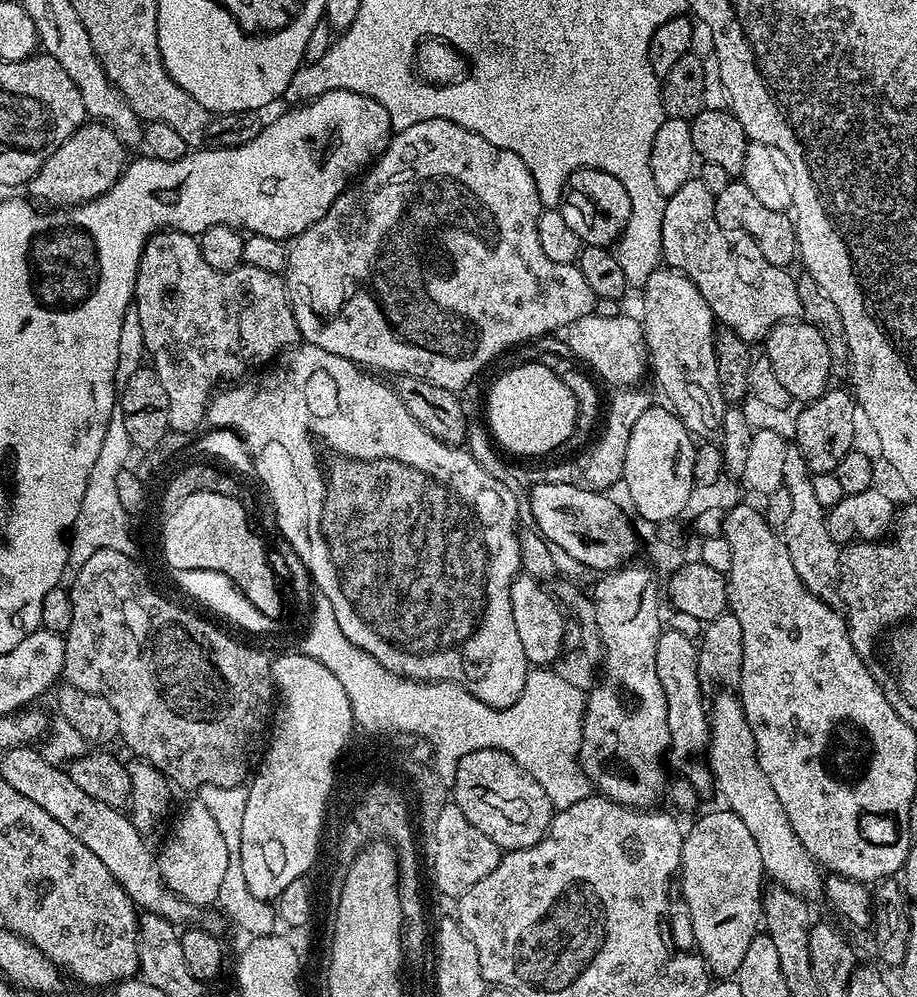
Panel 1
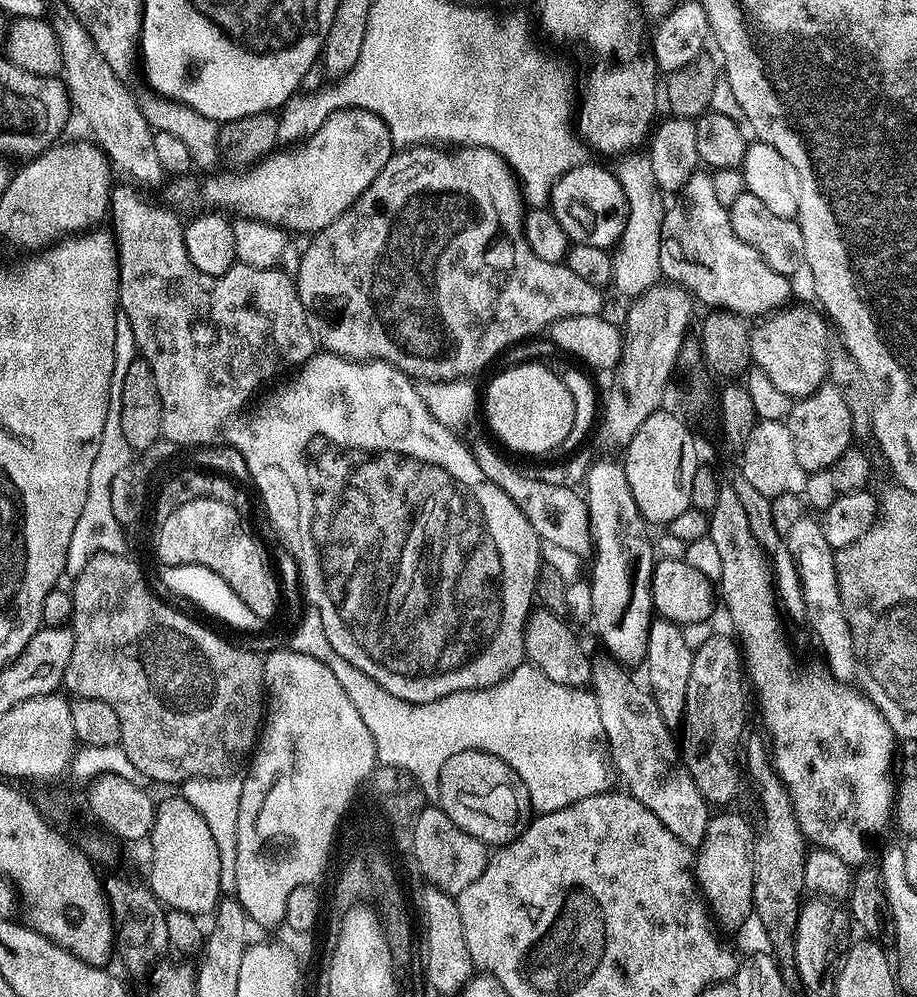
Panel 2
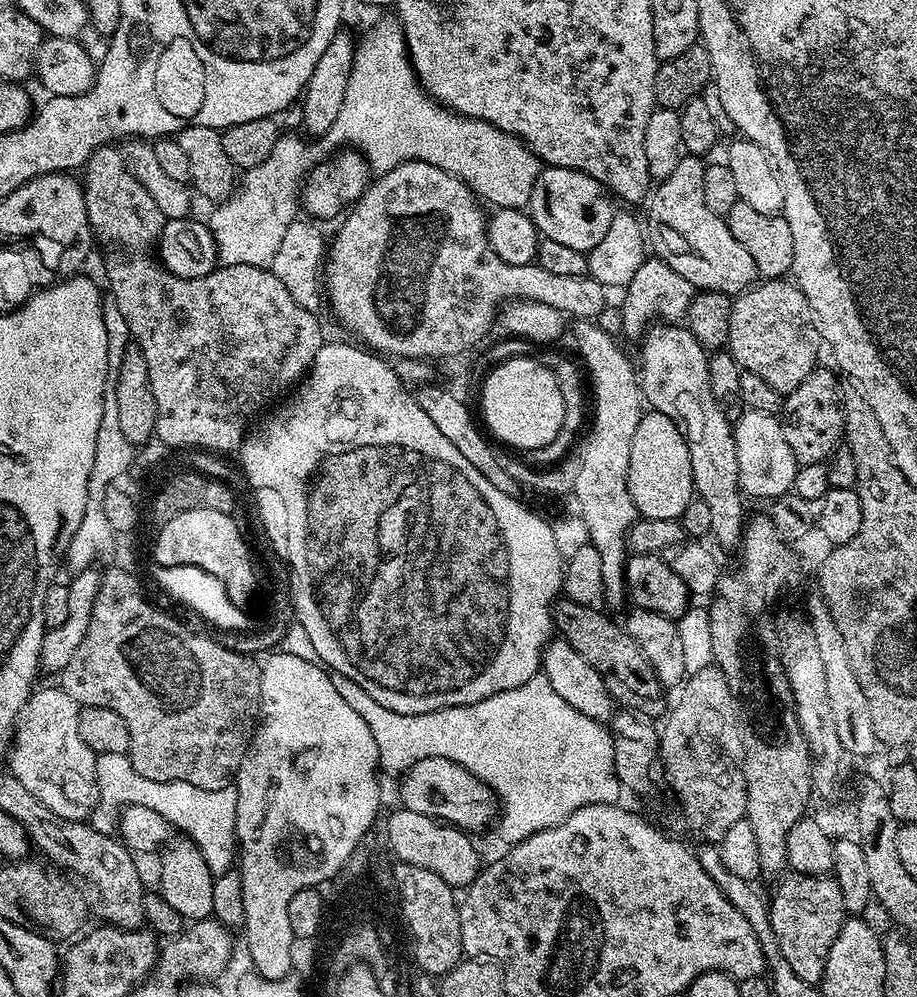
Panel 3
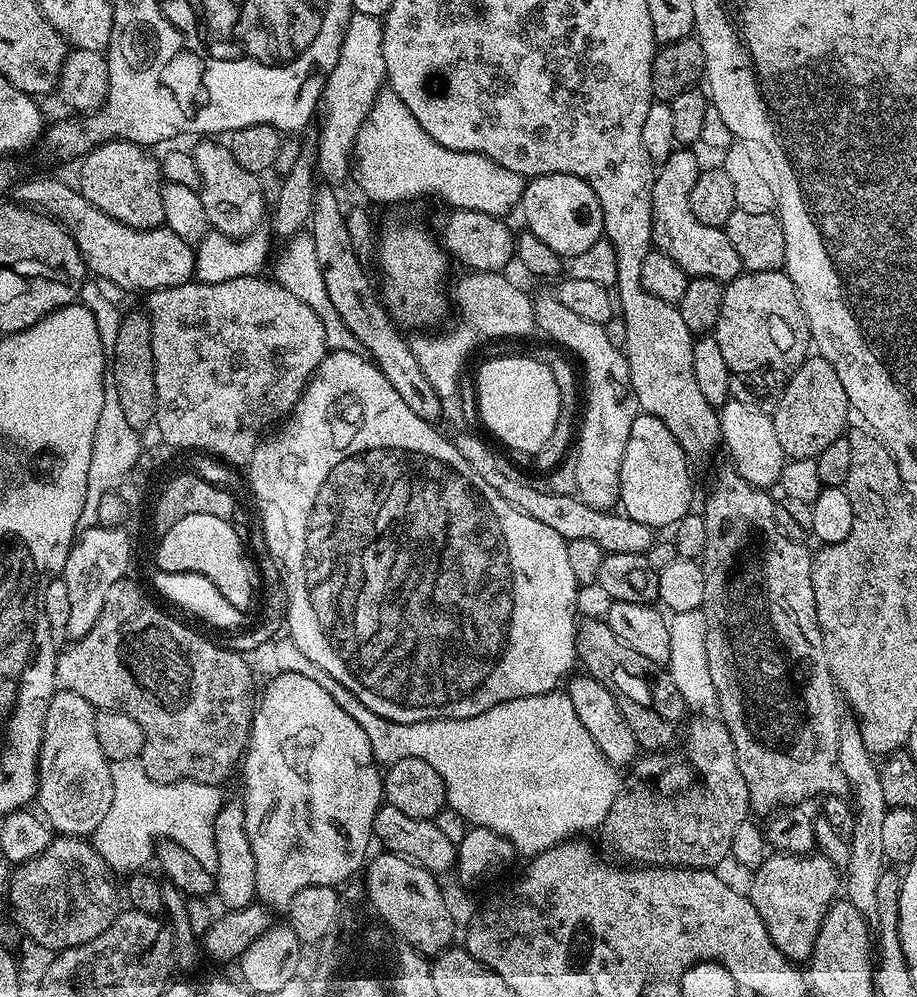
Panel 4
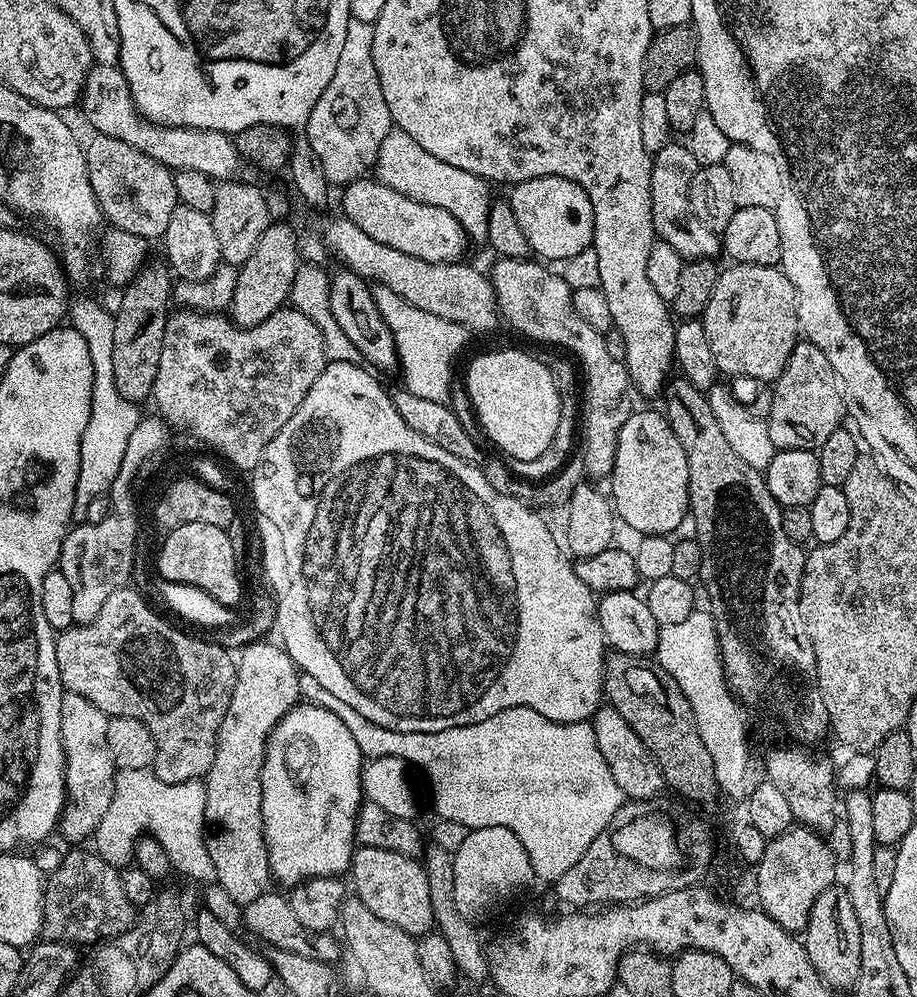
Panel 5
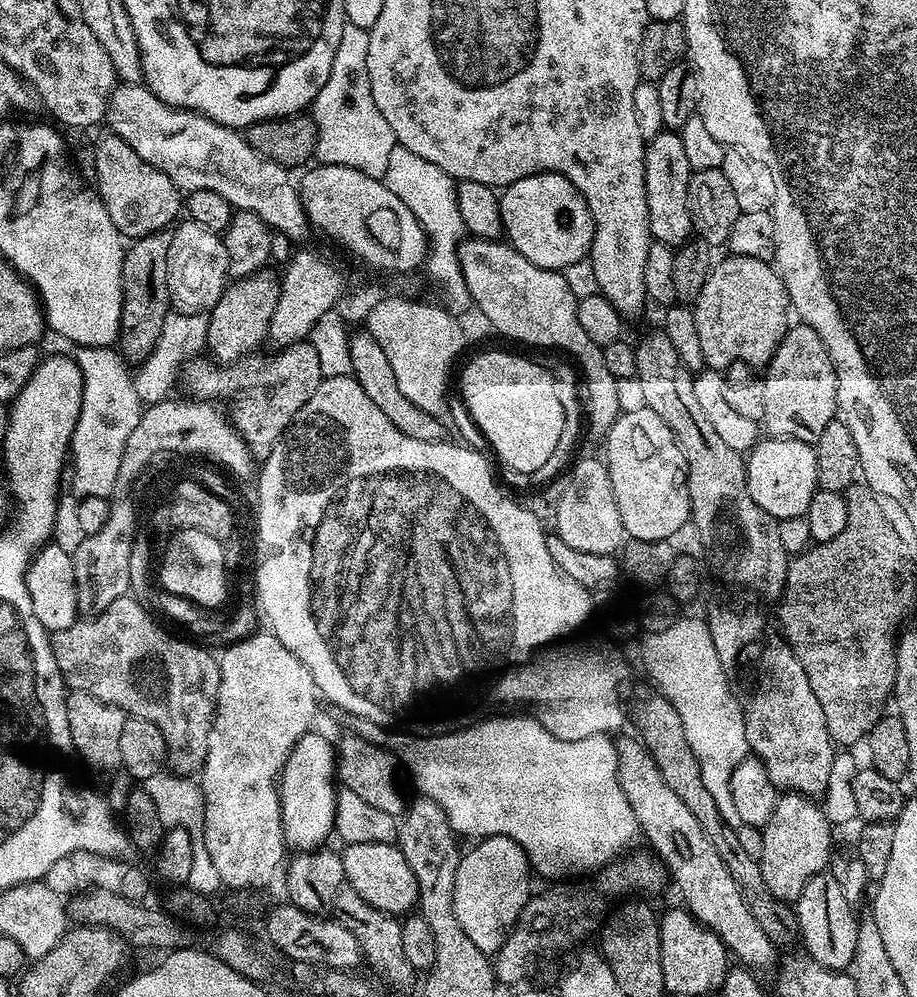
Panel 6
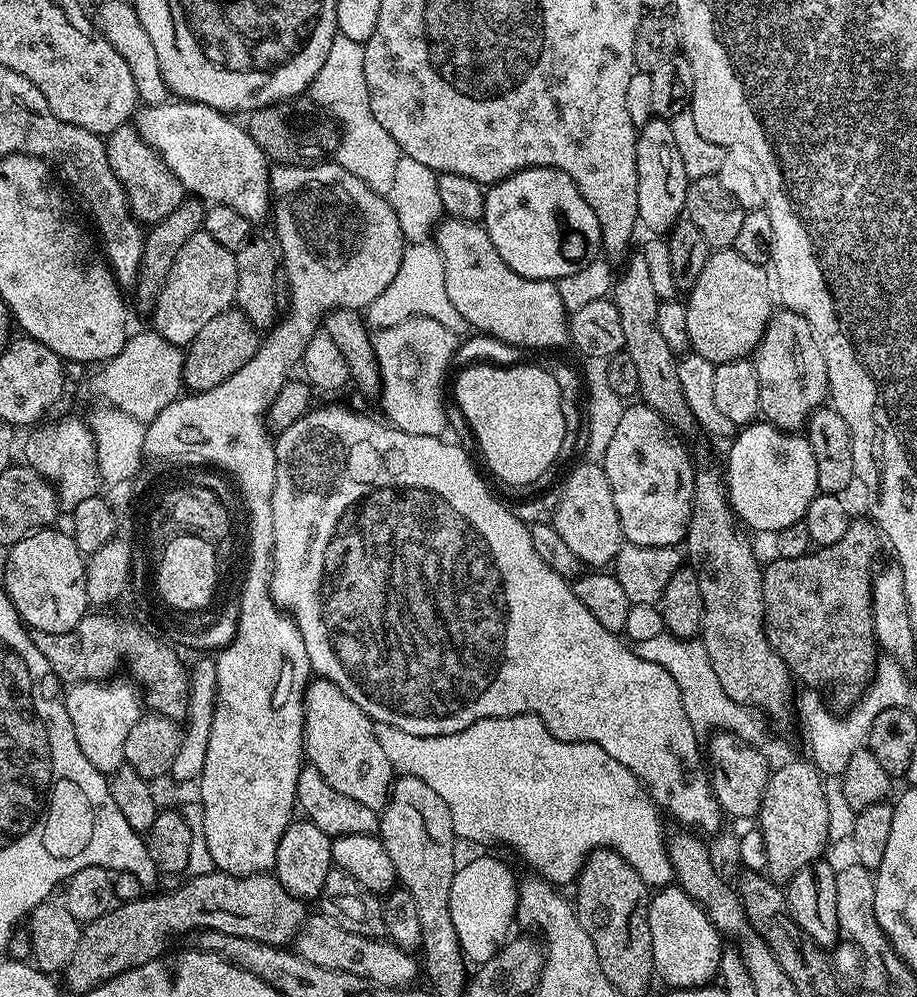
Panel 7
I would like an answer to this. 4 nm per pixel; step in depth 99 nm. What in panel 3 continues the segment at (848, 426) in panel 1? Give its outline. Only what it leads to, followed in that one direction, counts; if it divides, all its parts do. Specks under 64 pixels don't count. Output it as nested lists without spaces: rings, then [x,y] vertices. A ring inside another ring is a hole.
[[[815,367],[800,386],[783,397],[778,419],[782,435],[790,450],[794,450],[797,465],[825,463],[836,451],[844,434],[844,410],[840,406],[837,373],[829,368]]]

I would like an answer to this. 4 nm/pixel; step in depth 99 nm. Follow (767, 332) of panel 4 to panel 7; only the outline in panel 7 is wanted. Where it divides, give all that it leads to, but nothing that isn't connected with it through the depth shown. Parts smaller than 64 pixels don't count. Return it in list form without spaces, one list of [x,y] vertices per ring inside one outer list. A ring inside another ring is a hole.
[[[733,248],[713,251],[686,298],[686,328],[689,331],[691,351],[715,365],[749,357],[763,340],[766,324],[774,314],[768,288],[770,292],[770,276],[763,265],[749,262]]]

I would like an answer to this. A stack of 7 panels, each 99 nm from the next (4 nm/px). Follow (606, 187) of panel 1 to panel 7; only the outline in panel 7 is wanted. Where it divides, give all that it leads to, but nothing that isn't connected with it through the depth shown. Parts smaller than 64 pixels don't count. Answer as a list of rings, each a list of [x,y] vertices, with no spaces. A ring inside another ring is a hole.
[[[524,168],[521,172],[516,172],[513,176],[507,176],[505,180],[499,180],[498,183],[491,185],[484,193],[482,226],[488,231],[490,242],[494,242],[494,250],[498,250],[502,262],[506,262],[506,266],[510,266],[510,270],[514,270],[514,274],[522,274],[531,280],[550,280],[553,282],[561,280],[566,278],[566,274],[575,274],[577,270],[582,270],[582,266],[590,266],[590,262],[594,262],[602,252],[600,227],[594,210],[590,206],[586,206],[586,198],[582,198],[582,194],[570,178],[570,174],[566,174],[557,168]]]

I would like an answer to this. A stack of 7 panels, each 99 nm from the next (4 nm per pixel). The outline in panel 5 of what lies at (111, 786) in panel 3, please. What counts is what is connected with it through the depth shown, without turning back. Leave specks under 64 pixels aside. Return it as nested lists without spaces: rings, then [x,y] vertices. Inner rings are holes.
[[[146,768],[119,769],[110,807],[106,809],[106,814],[94,833],[95,851],[113,866],[127,865],[133,859],[136,841],[147,833],[162,842],[162,850],[166,850],[177,873],[181,872],[192,880],[215,881],[214,861],[210,859],[206,839],[205,810],[206,794],[200,780],[171,784],[162,782],[162,778],[158,778],[155,771]]]

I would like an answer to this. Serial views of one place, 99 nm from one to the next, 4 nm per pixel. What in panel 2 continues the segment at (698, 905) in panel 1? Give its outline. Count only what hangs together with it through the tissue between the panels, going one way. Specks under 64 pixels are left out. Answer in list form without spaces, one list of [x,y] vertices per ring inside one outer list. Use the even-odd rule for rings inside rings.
[[[724,810],[721,816],[713,815],[708,822],[704,841],[694,856],[696,882],[721,929],[736,928],[753,915],[752,891],[754,890],[754,850],[756,832],[744,816]]]

